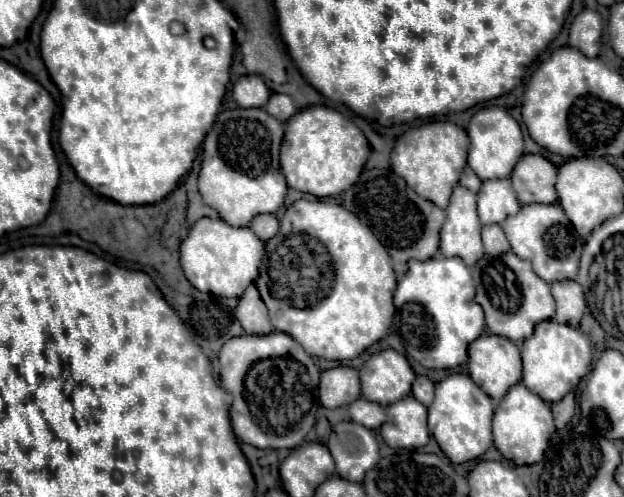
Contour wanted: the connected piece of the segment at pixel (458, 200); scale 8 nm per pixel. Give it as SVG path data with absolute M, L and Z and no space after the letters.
M456 186L446 208L446 222L440 230L440 252L444 256L458 256L466 266L474 266L484 256L484 246L480 240L480 220L476 214L476 194L464 186Z

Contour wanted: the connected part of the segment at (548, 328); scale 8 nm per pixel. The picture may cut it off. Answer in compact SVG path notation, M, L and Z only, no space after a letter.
M544 320L536 326L536 332L528 340L524 340L522 362L524 362L524 376L522 376L524 386L536 392L544 402L552 404L556 400L562 400L564 394L572 392L578 386L580 378L588 374L592 364L590 340L578 328L558 324L554 320Z

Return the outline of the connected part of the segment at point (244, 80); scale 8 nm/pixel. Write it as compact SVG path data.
M256 74L242 76L234 84L232 92L234 92L234 100L238 102L240 108L262 108L268 102L268 96L272 94L270 88L266 86L266 82Z

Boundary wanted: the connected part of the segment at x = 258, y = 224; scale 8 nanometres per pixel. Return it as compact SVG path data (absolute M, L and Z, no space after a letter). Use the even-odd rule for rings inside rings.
M260 214L260 216L256 216L256 220L252 220L250 230L252 230L262 242L268 242L268 240L274 238L276 232L278 232L278 220L276 220L274 214Z

